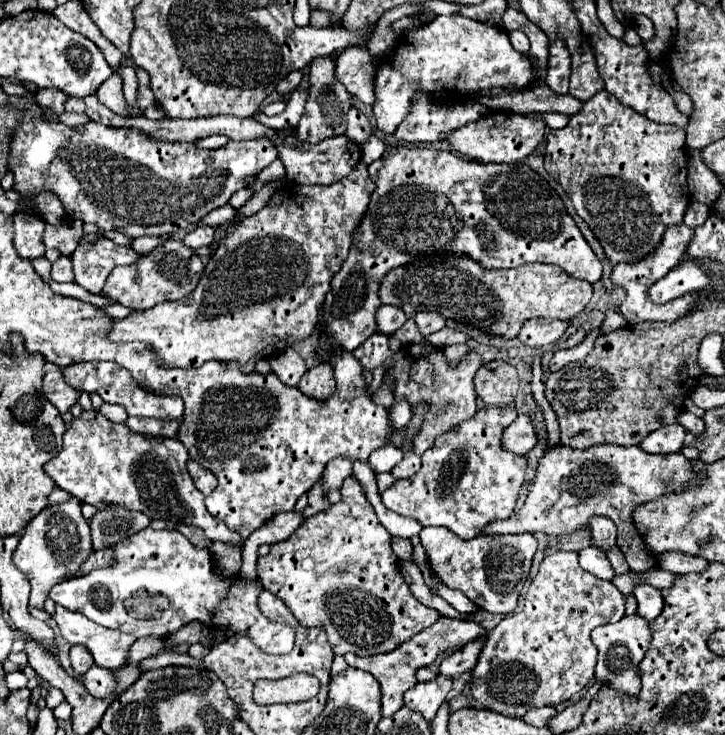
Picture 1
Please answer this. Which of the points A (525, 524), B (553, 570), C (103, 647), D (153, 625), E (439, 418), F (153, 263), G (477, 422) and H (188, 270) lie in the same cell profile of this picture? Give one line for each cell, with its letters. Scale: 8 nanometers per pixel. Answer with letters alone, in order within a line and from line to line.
A
B
C
D
E
F H
G

